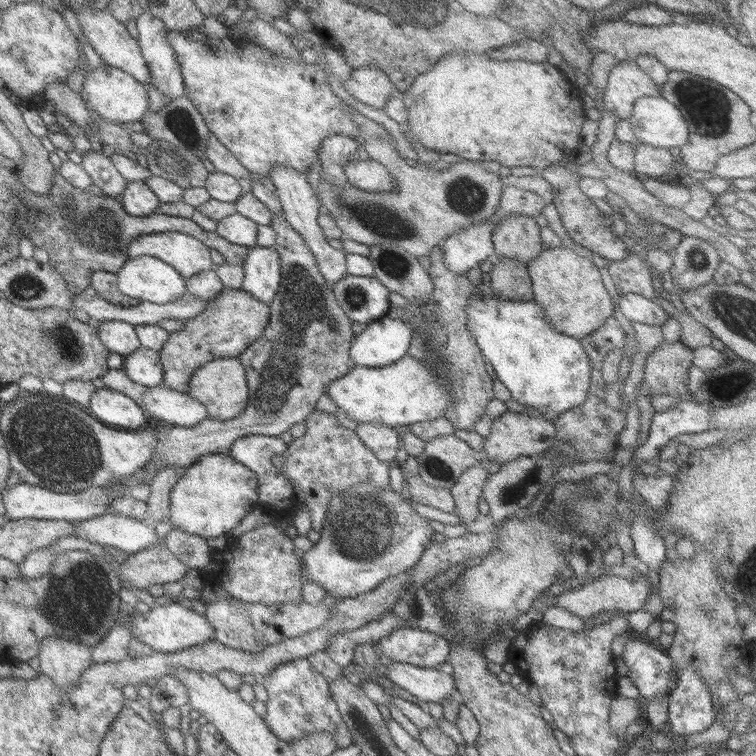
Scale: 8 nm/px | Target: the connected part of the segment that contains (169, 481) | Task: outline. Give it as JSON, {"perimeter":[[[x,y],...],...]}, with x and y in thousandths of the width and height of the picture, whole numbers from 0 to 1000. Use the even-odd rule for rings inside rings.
{"perimeter":[[[217,615],[208,626],[206,630],[198,638],[198,657],[192,665],[193,668],[193,680],[196,685],[204,688],[204,693],[209,693],[212,689],[224,688],[224,656],[230,640],[239,631],[239,623],[230,615]]]}

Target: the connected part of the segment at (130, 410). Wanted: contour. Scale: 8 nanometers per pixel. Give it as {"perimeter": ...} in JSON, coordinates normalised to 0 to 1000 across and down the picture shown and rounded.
{"perimeter":[[[127,515],[116,540],[122,550],[146,566],[183,570],[194,563],[196,548],[175,526],[144,515]]]}

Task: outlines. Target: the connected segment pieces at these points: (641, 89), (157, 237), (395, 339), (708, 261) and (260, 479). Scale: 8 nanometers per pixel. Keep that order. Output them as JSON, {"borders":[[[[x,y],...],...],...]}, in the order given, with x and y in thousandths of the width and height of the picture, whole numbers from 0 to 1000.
{"borders":[[[[823,81],[807,94],[803,115],[798,120],[794,139],[800,144],[807,144],[816,157],[831,159],[839,136],[852,127],[872,127],[874,124],[873,114],[869,112],[839,81]]],[[[212,307],[179,315],[168,328],[169,341],[201,339],[225,349],[241,368],[283,357],[278,328],[269,320],[239,307]]],[[[508,418],[470,444],[462,463],[464,475],[470,484],[513,484],[538,470],[546,444],[548,435],[532,421]]],[[[907,312],[888,333],[890,349],[885,358],[896,386],[943,372],[944,360],[955,347],[942,323],[917,312]]],[[[328,575],[311,582],[303,593],[302,602],[321,614],[340,632],[340,657],[347,671],[378,677],[381,683],[386,683],[393,677],[397,664],[386,647],[385,638],[362,618],[357,608],[362,601],[372,602],[378,594],[380,587],[370,578]]]]}

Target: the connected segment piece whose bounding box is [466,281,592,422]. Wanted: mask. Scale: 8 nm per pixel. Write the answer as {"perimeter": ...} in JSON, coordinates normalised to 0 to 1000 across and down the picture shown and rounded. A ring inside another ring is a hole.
{"perimeter":[[[639,372],[631,389],[620,394],[616,406],[618,435],[628,447],[642,479],[648,479],[656,500],[676,519],[676,526],[698,537],[700,548],[731,558],[778,524],[783,483],[766,448],[738,439],[721,419],[718,407],[704,398],[684,398],[655,393],[648,373]]]}

